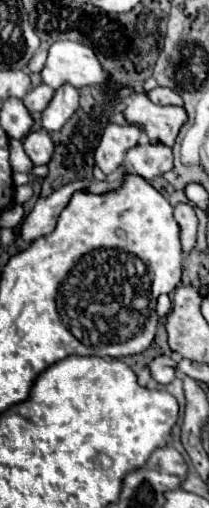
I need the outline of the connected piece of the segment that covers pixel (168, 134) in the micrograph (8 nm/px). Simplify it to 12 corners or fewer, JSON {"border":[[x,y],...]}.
{"border":[[129,87],[117,91],[125,119],[151,145],[173,147],[187,121],[183,107],[155,105]]}

